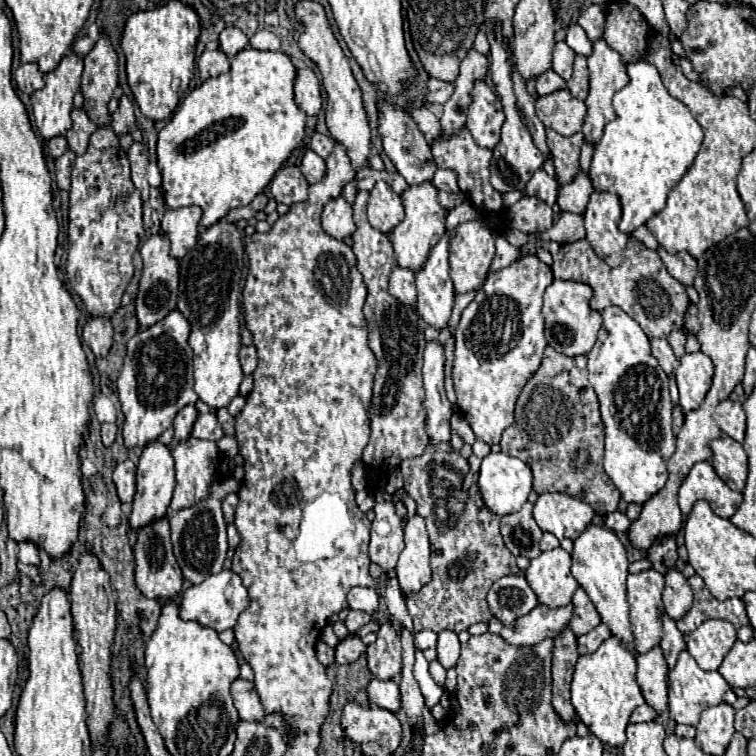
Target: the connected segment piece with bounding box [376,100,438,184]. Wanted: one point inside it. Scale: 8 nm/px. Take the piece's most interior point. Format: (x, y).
(404, 144)

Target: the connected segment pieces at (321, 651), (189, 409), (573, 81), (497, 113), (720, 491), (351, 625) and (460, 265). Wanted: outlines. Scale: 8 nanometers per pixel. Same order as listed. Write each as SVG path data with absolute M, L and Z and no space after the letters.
M318 640L318 644L316 644L316 656L318 656L318 662L324 666L330 666L334 662L334 650L328 644L324 644L322 640Z
M186 406L186 408L182 408L178 414L176 414L176 418L174 418L174 438L172 438L172 442L170 442L170 450L174 448L174 446L178 446L180 442L184 442L184 440L188 440L190 438L190 432L192 432L192 426L194 426L194 420L198 418L198 410L196 410L196 406Z
M576 56L574 62L574 74L568 80L568 90L572 96L584 100L588 96L588 66L586 66L586 56Z
M476 80L472 90L472 104L468 108L466 128L474 136L478 146L494 148L500 142L500 128L506 120L502 102L494 92L494 86L486 80Z
M698 462L692 466L678 492L678 504L684 516L692 512L696 500L706 500L718 516L732 518L732 514L742 504L742 492L728 488L718 478L710 462Z
M350 610L350 614L348 614L348 618L344 620L344 624L346 624L346 628L348 628L348 632L350 634L356 634L364 624L368 624L372 620L372 614L368 614L368 612L358 612L358 610Z
M480 220L462 222L448 234L450 234L450 276L456 292L464 294L480 288L486 280L490 262L494 258L494 234Z

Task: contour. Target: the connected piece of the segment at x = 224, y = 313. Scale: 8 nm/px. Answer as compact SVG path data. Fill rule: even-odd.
M218 220L202 230L198 244L180 260L178 310L190 320L190 348L194 350L194 392L210 408L228 406L238 394L244 372L238 362L240 336L240 278L244 268L244 244L238 228L228 220Z

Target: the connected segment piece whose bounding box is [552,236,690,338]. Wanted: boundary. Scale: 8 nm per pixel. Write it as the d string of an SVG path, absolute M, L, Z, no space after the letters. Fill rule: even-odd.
M634 236L628 238L624 260L618 268L610 268L602 262L588 240L578 240L572 244L562 244L554 254L552 272L558 280L572 280L588 284L594 290L590 308L602 312L608 306L622 308L630 318L634 318L648 338L666 338L672 330L684 326L684 314L690 304L684 284L678 282L664 266L656 250L648 250Z

